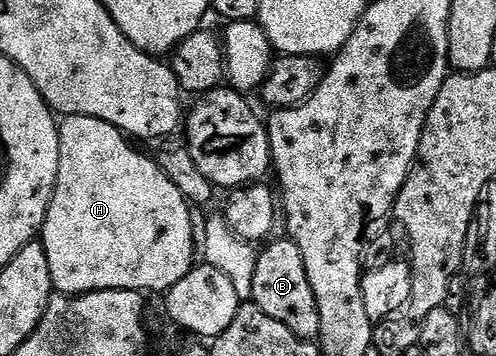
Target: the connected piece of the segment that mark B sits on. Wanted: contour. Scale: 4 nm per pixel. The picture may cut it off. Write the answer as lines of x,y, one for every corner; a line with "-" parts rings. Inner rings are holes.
289,238
273,240
265,245
266,249
258,252
250,300
260,310
264,310
268,318
284,322
292,334
302,340
314,340
320,330
320,312
316,306
316,296
312,294
312,284
308,282
308,272
304,270
300,246
296,246
296,242

